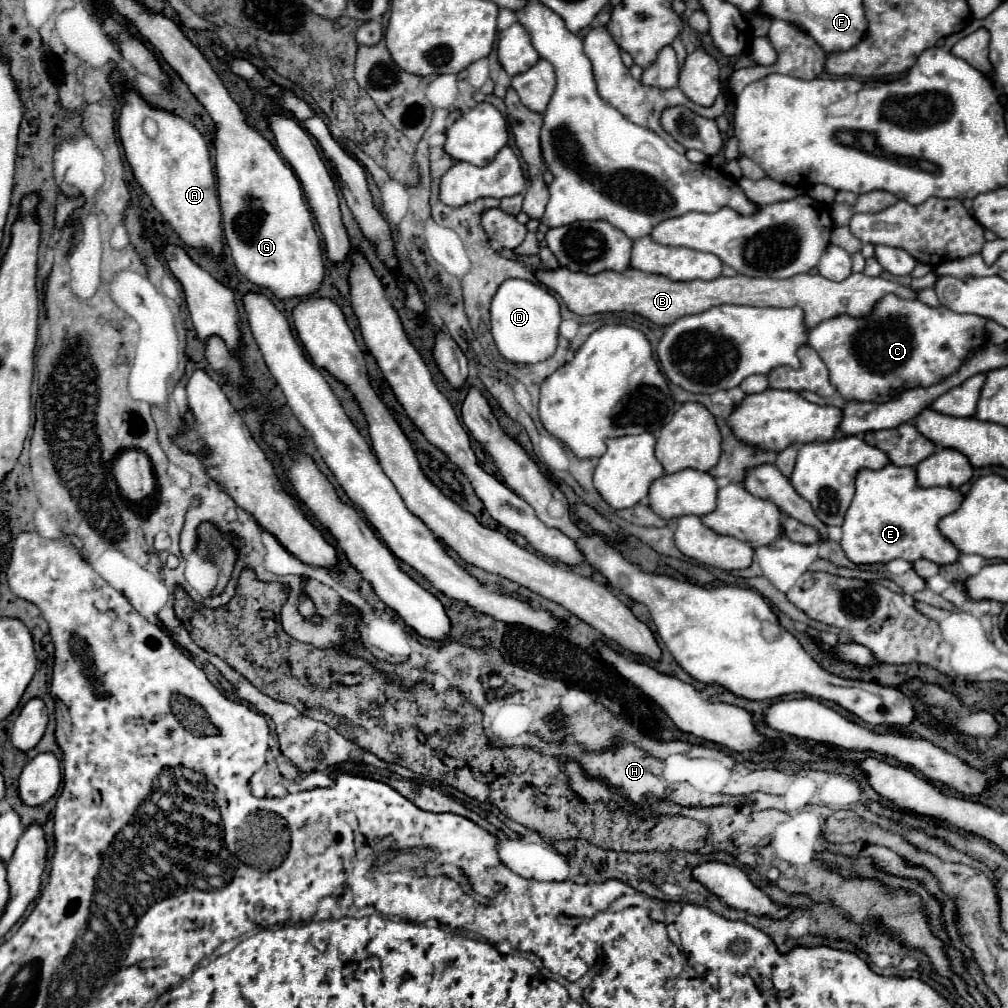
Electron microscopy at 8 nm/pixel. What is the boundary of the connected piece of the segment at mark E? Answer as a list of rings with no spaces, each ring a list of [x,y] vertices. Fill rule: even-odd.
[[[887,464],[881,470],[861,470],[855,486],[855,498],[841,526],[841,546],[851,562],[875,564],[891,562],[893,558],[903,558],[909,562],[925,558],[939,566],[957,562],[961,552],[939,532],[937,522],[961,506],[963,494],[959,490],[921,488],[917,484],[915,468],[899,468],[893,464]]]

